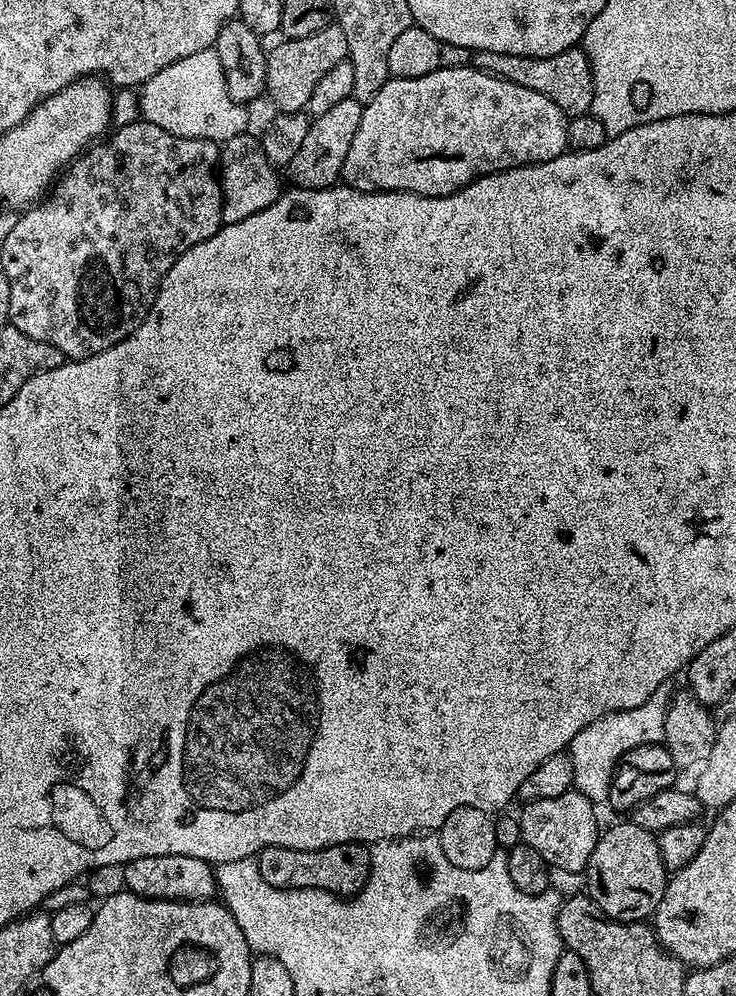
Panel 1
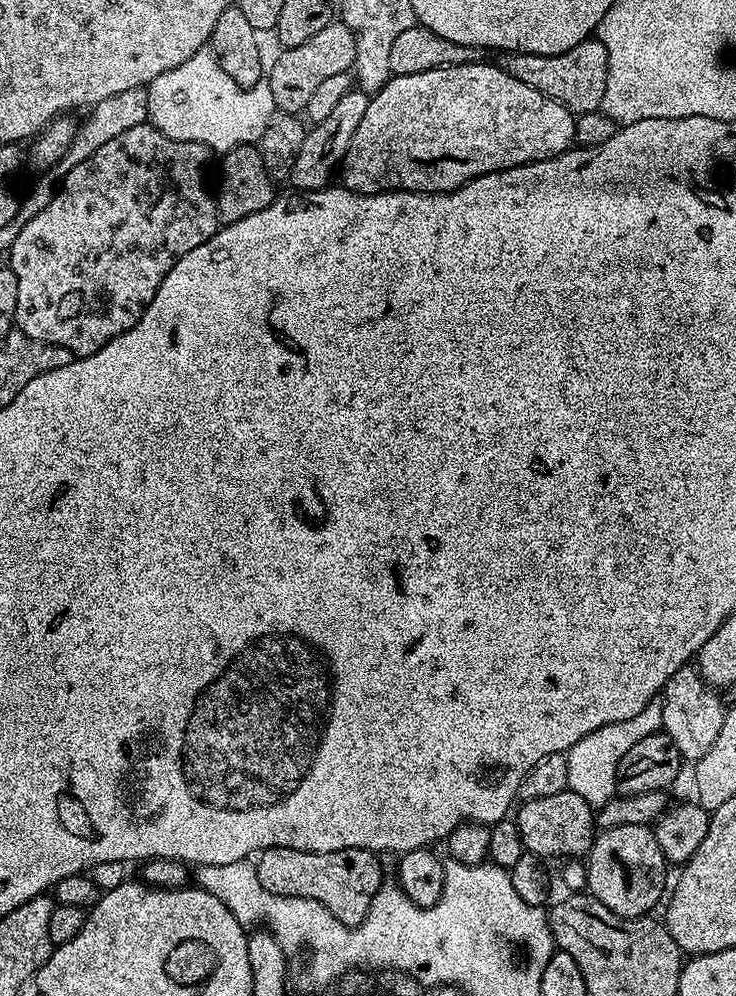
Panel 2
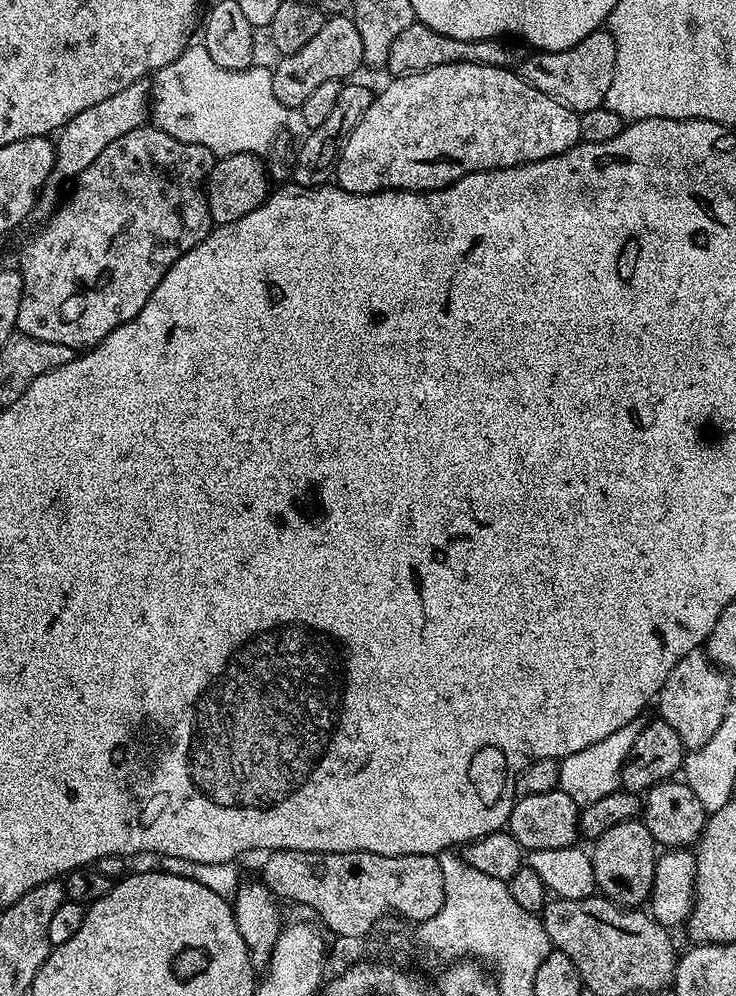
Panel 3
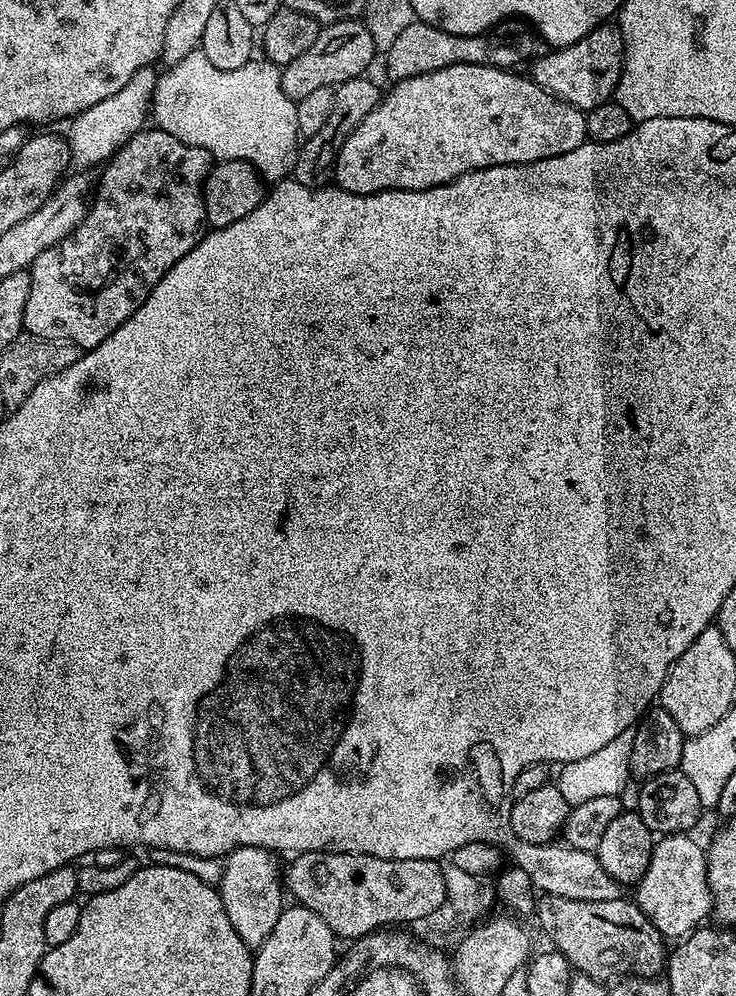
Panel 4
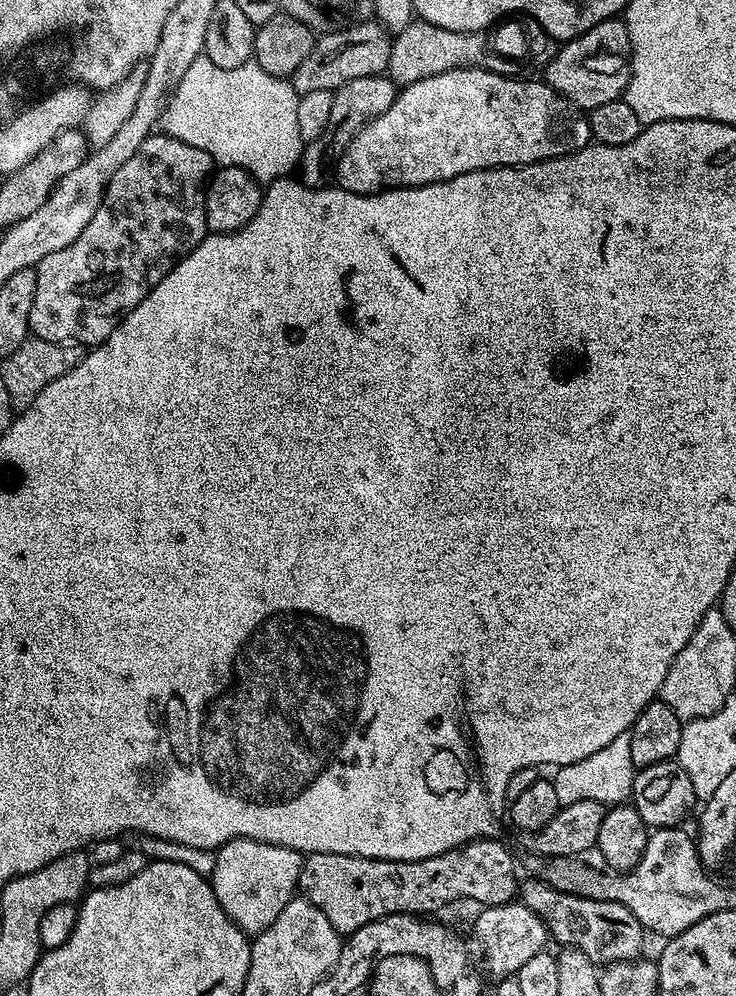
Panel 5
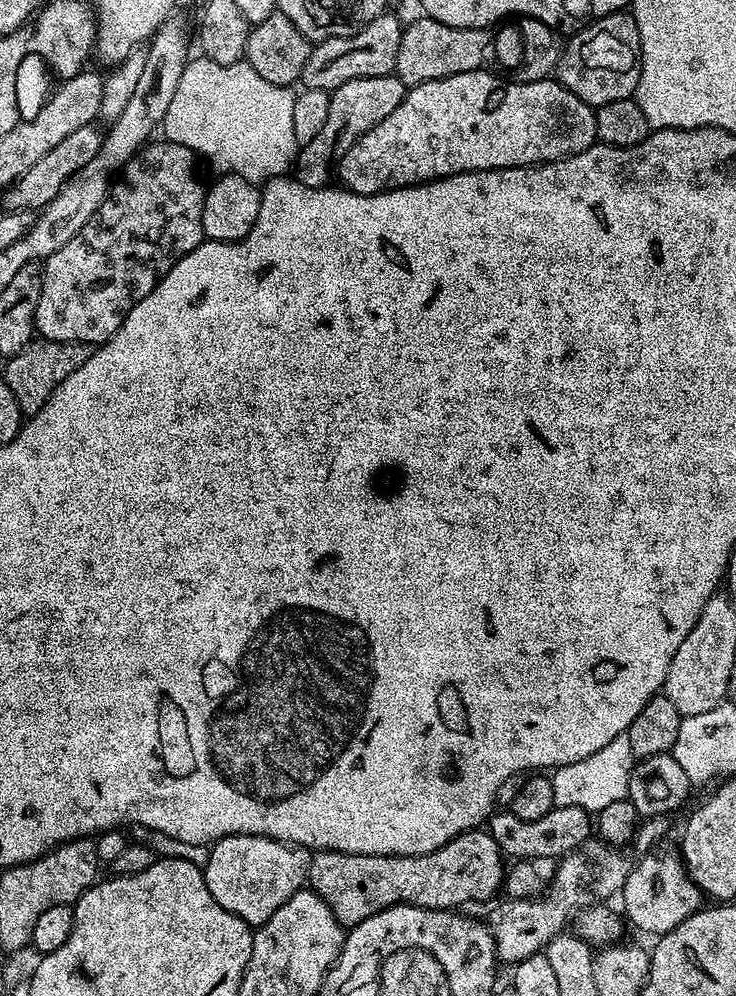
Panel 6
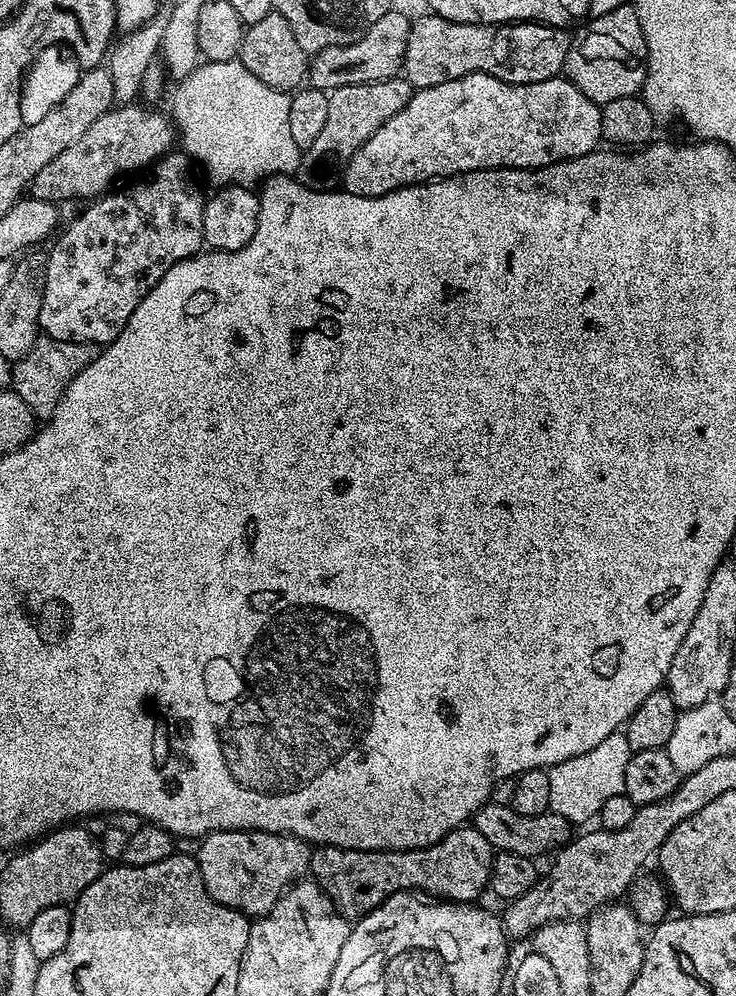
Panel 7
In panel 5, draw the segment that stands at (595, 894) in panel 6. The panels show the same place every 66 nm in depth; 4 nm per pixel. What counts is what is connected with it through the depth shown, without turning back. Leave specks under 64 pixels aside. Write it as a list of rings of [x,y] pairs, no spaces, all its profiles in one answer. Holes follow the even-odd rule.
[[[518,900],[487,905],[480,912],[474,922],[474,938],[482,945],[482,954],[489,972],[497,978],[515,975],[518,969],[547,945],[548,931],[544,919]]]

